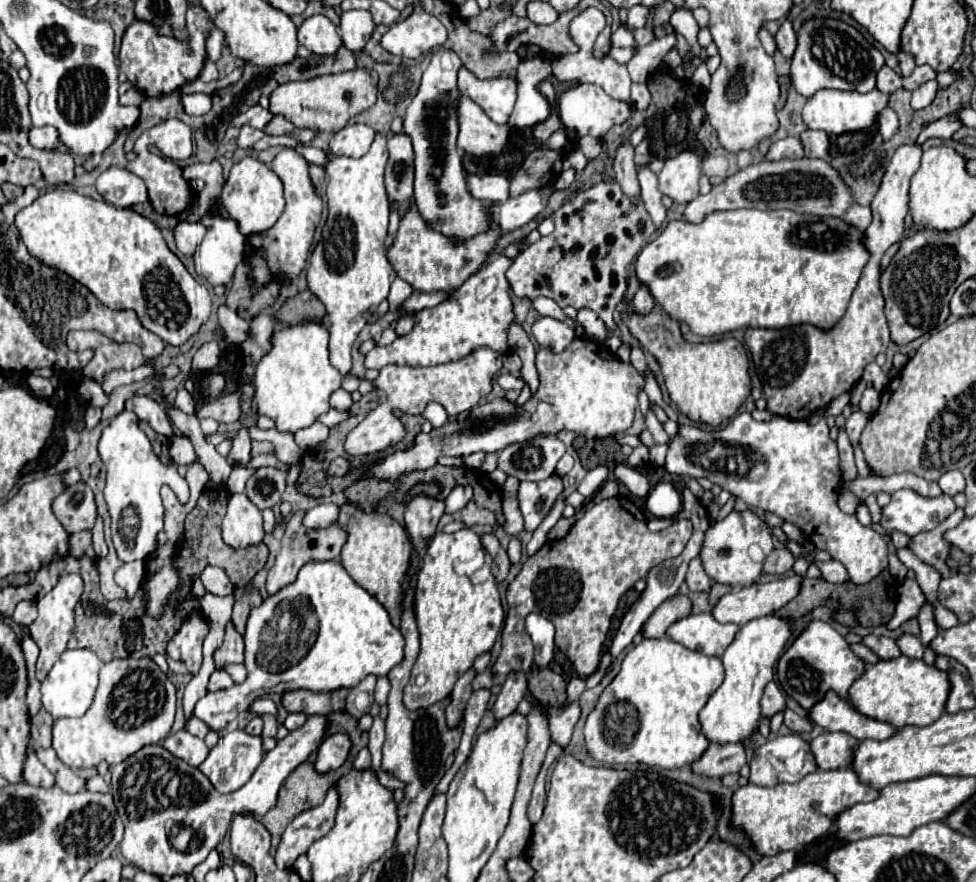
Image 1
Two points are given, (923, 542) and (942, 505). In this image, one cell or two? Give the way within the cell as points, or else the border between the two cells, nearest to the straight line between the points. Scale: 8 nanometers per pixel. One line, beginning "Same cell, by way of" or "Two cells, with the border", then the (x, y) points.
Two cells, with the border (910, 537), (914, 537), (918, 533), (932, 531), (932, 529), (935, 529), (942, 521), (945, 521), (954, 513), (957, 508)

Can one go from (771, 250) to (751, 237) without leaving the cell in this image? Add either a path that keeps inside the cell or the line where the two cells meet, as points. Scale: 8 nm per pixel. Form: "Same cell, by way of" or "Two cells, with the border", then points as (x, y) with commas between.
Same cell, by way of (761, 241)

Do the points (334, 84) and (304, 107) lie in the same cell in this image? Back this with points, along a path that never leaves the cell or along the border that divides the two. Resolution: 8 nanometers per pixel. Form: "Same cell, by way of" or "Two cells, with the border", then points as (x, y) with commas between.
Same cell, by way of (319, 95)

